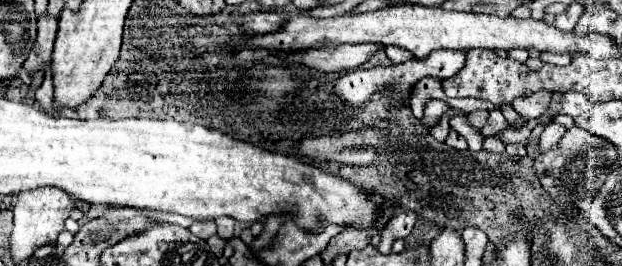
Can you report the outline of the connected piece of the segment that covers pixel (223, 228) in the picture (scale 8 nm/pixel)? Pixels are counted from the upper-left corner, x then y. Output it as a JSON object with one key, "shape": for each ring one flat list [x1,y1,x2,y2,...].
{"shape":[[217,218,215,220,217,222,217,234,221,236,221,238,231,238,231,234,233,234,233,226,235,226,235,220,233,218]]}

